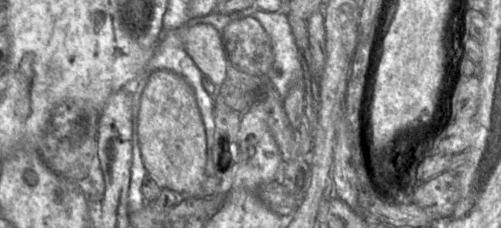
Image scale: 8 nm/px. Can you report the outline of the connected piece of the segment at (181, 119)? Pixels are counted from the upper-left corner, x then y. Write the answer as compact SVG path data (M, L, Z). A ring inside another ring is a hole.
M156 70L148 78L140 98L138 140L143 164L161 188L194 197L206 176L206 136L191 86L178 74Z

